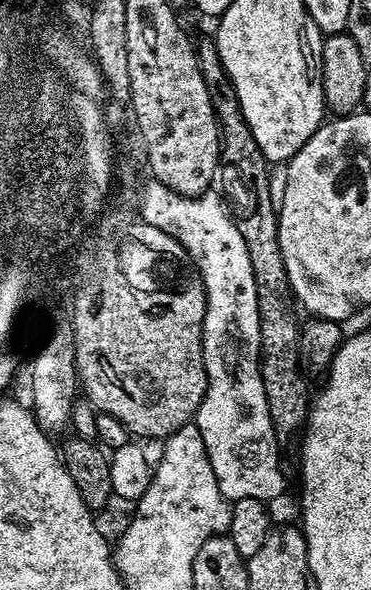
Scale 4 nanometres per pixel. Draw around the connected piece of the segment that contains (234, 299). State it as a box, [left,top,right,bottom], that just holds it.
[143,184,283,503]

